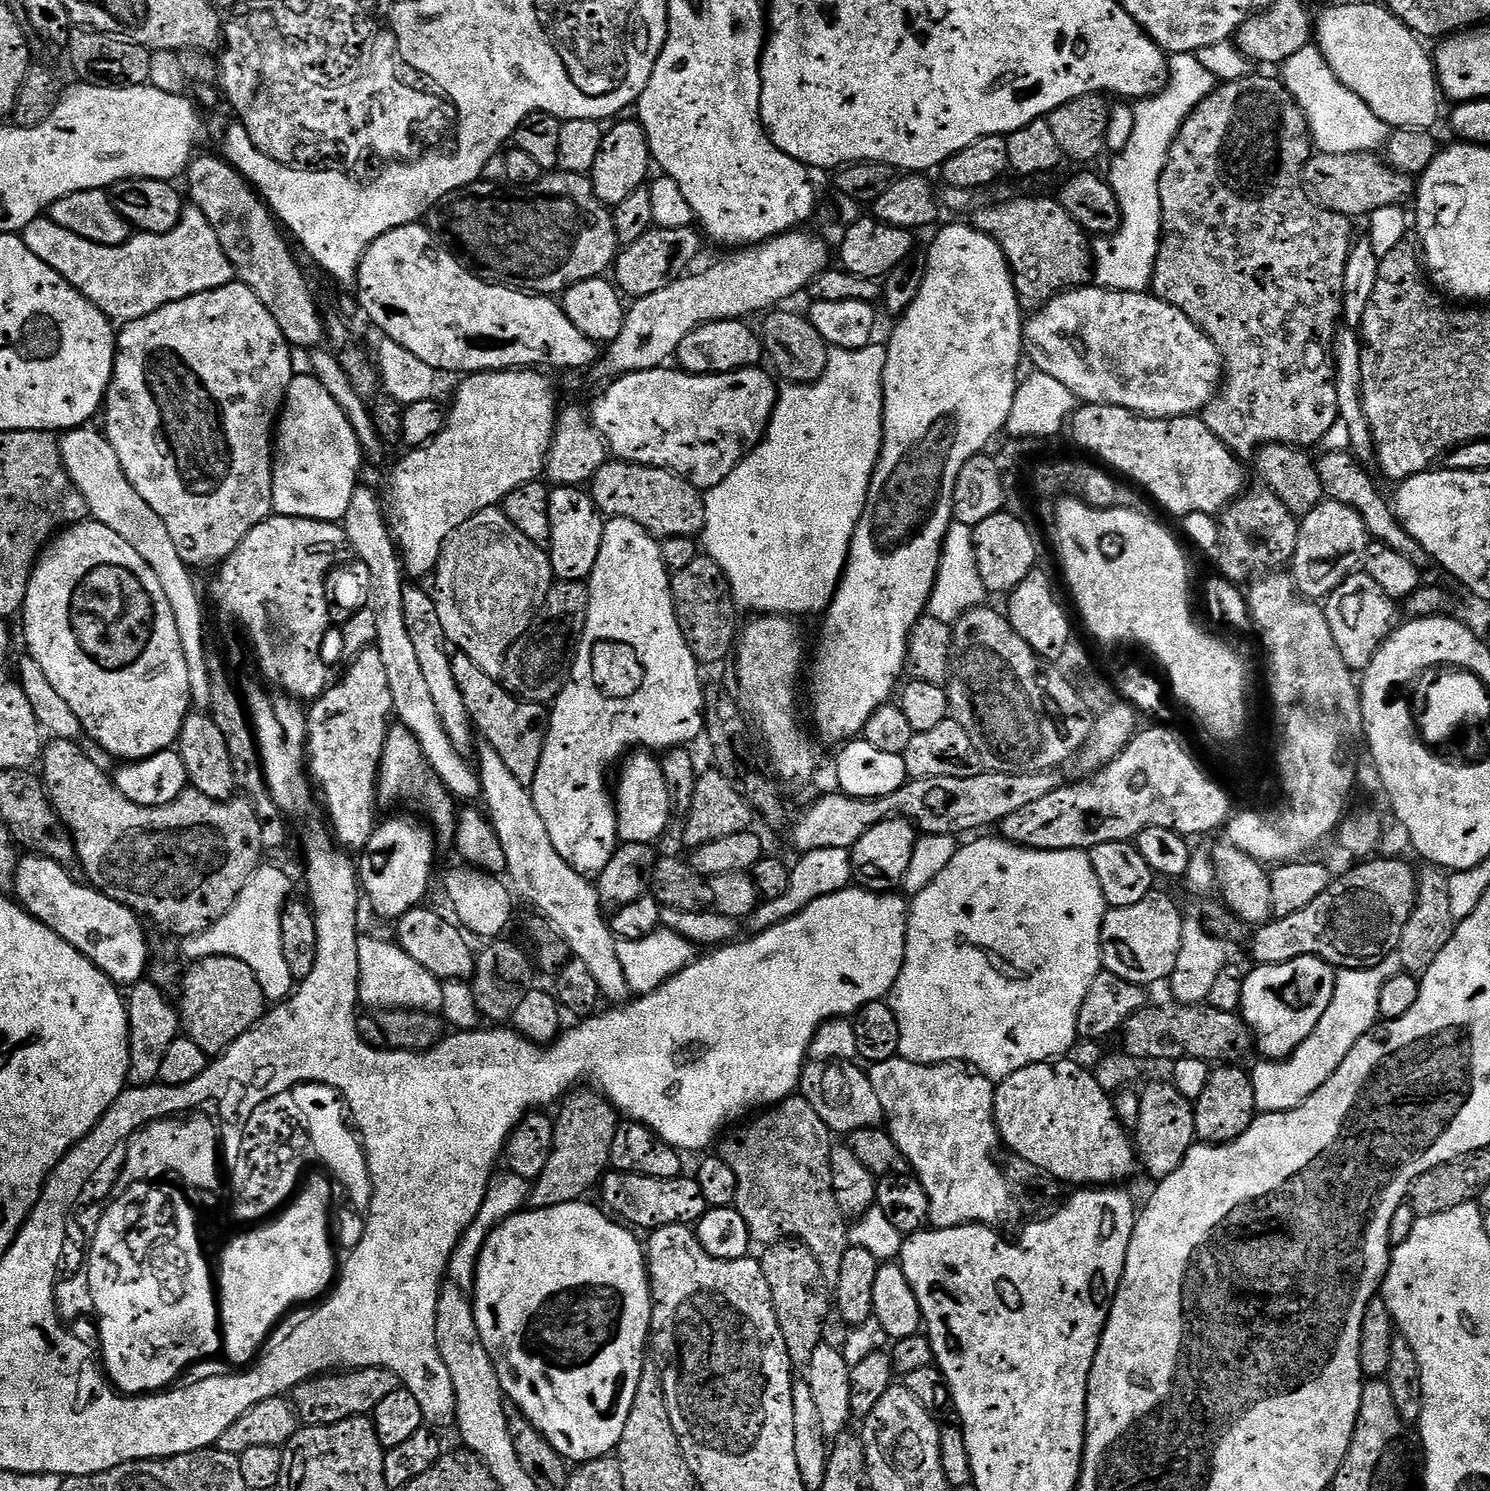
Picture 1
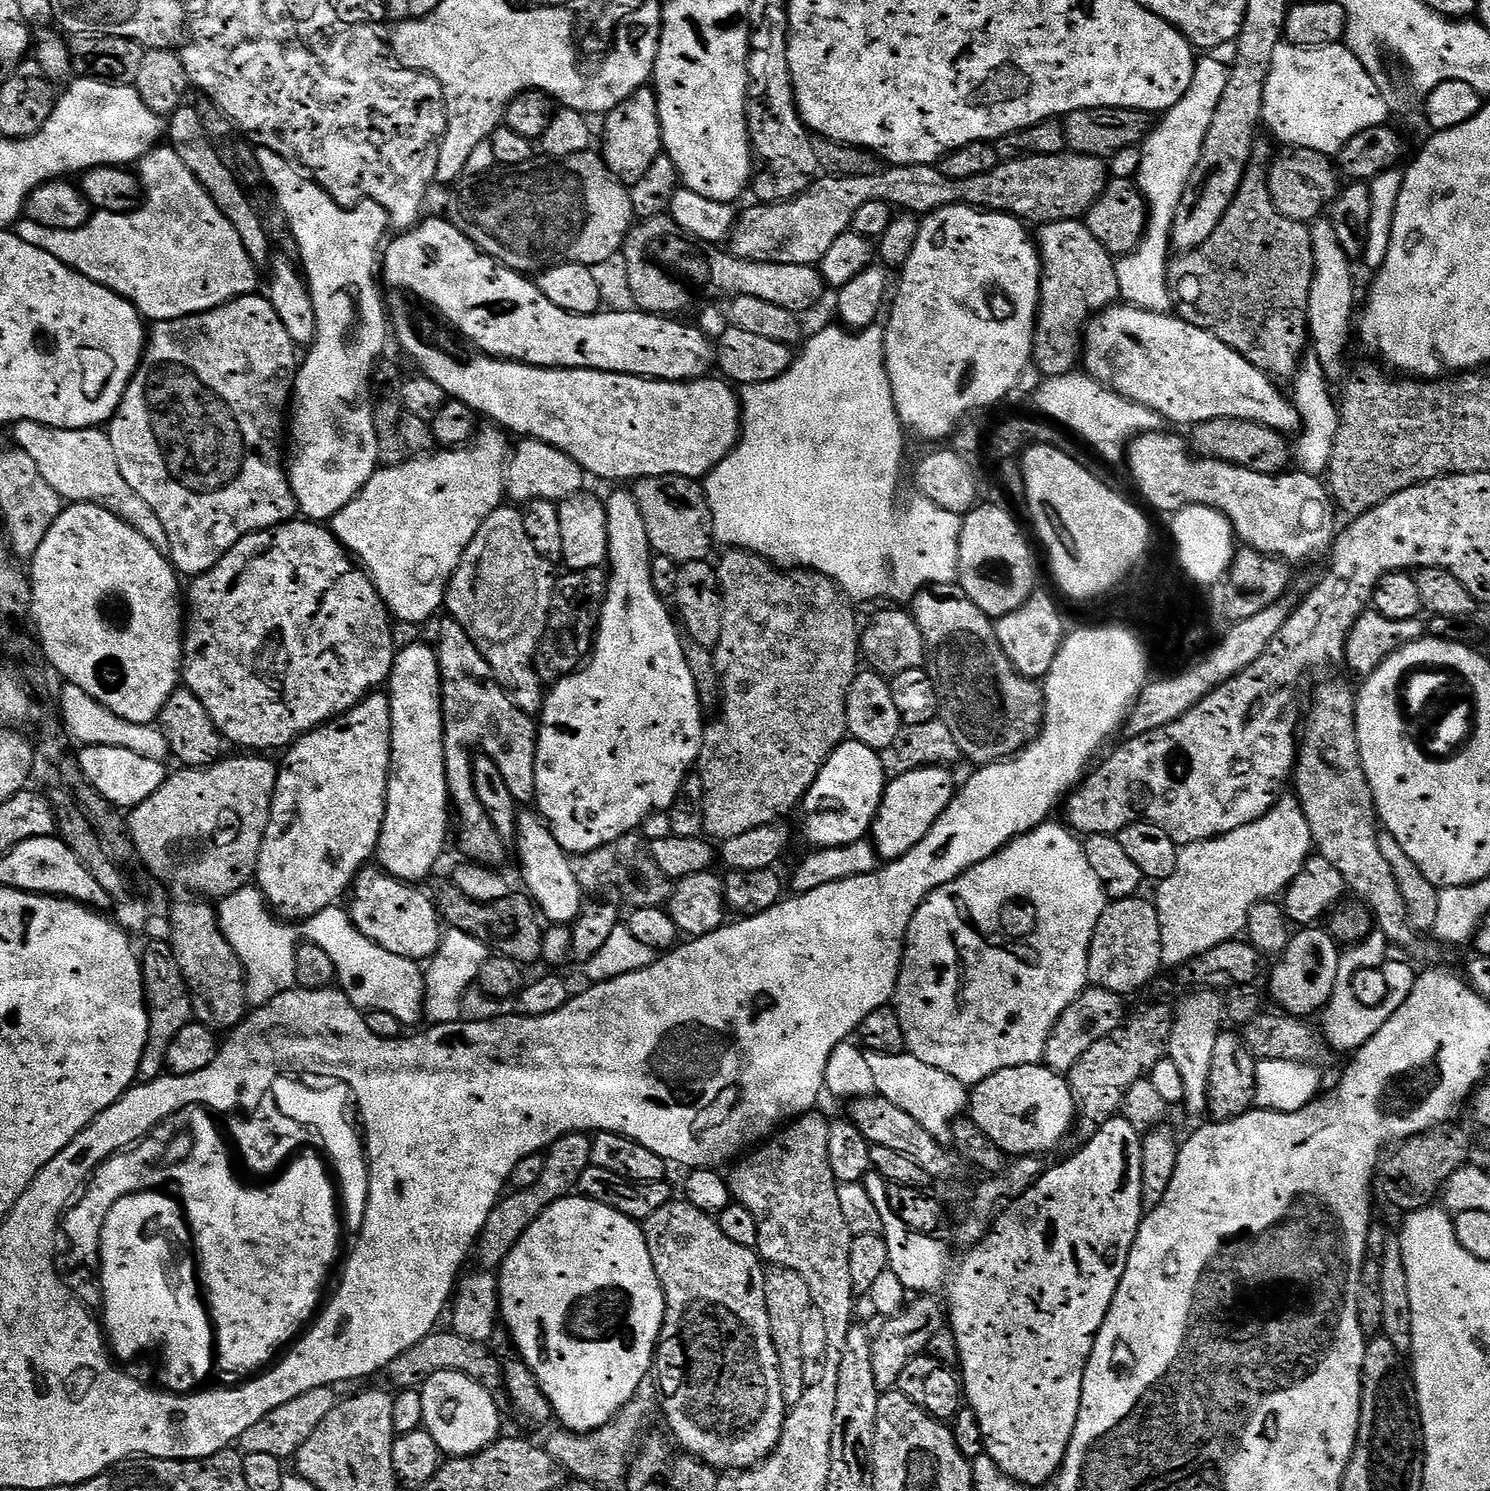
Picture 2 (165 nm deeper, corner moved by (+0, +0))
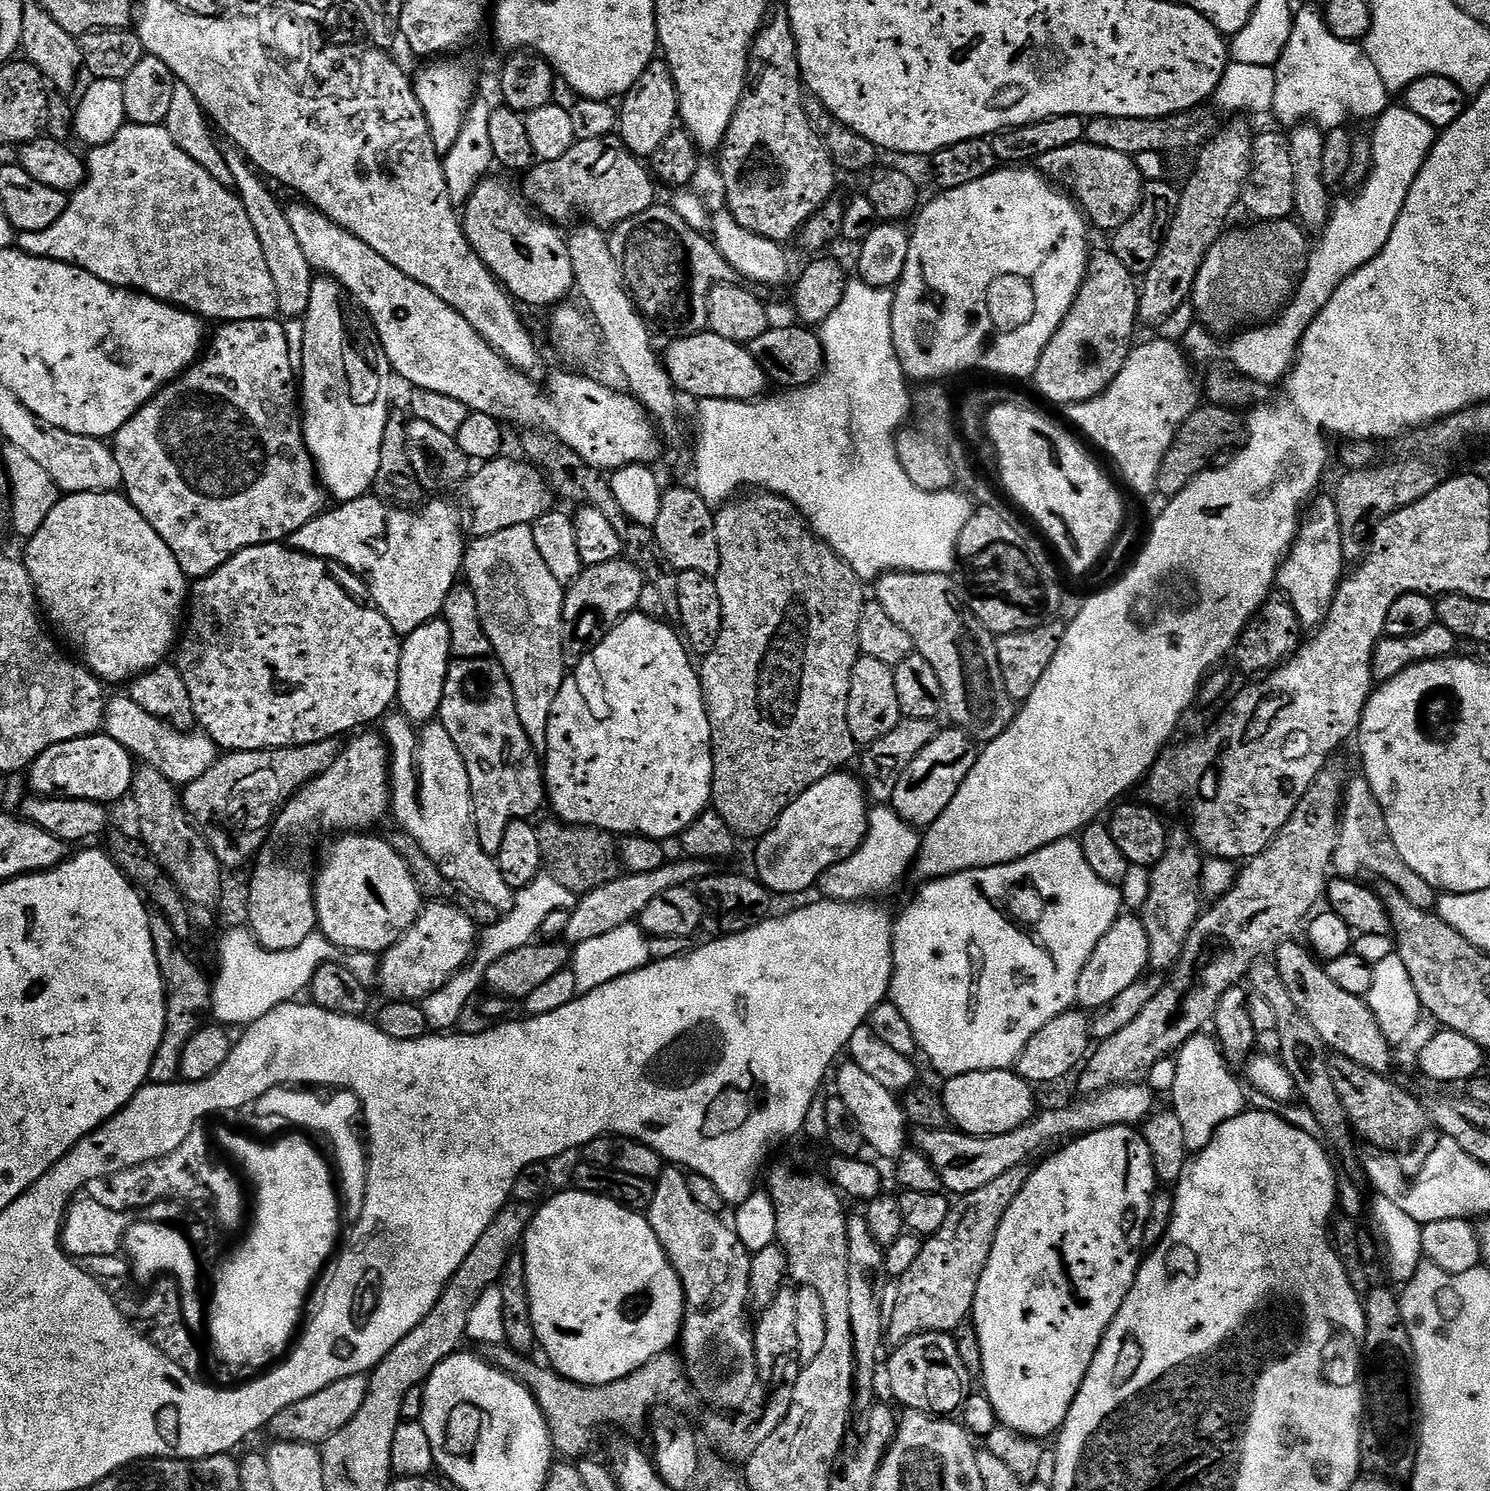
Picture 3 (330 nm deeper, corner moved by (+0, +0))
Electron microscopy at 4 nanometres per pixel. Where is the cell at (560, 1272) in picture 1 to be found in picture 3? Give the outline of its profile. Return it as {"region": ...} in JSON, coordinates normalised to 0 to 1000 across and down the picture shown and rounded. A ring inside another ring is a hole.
{"region":[[[386,798],[370,802],[368,801],[359,811],[356,822],[352,826],[350,832],[353,865],[356,871],[356,884],[358,887],[360,900],[363,905],[365,903],[366,911],[364,910],[364,911],[374,922],[379,923],[386,928],[391,928],[393,931],[407,930],[409,927],[415,927],[415,924],[420,924],[420,922],[423,922],[431,916],[434,916],[434,913],[436,913],[442,908],[449,906],[456,899],[456,889],[459,887],[459,863],[452,849],[448,846],[448,842],[444,838],[444,833],[442,833],[442,828],[439,828],[434,815],[426,813],[419,808],[412,806],[406,802],[399,802]]]}

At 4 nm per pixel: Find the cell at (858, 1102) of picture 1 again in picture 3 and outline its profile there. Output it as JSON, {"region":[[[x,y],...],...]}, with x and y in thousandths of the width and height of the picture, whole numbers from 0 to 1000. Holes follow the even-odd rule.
{"region":[[[766,726],[750,727],[748,730],[743,730],[741,732],[724,737],[715,743],[699,745],[695,750],[683,755],[683,758],[678,758],[675,761],[652,762],[638,756],[632,758],[615,757],[611,760],[611,765],[614,772],[619,773],[627,782],[627,785],[630,785],[630,790],[632,790],[634,797],[637,800],[642,799],[641,801],[645,803],[654,798],[659,798],[659,795],[667,793],[667,790],[675,787],[675,785],[681,785],[681,782],[690,781],[692,775],[697,775],[700,770],[705,771],[712,766],[717,766],[740,757],[767,755],[777,742],[777,735],[770,726]]]}

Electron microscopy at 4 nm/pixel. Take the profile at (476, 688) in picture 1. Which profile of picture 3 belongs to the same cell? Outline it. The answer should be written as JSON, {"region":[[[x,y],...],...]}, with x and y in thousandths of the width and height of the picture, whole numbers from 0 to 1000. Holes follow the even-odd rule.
{"region":[[[307,390],[302,396],[298,404],[297,414],[303,423],[303,443],[301,445],[294,483],[298,486],[302,495],[305,495],[305,500],[307,500],[313,511],[313,516],[315,519],[316,537],[318,538],[321,565],[323,565],[323,570],[326,570],[326,573],[333,575],[334,567],[337,567],[337,561],[340,559],[340,554],[342,554],[342,551],[346,550],[359,548],[359,545],[362,541],[366,541],[366,529],[364,510],[358,503],[356,495],[353,495],[350,484],[348,484],[344,461],[342,460],[341,453],[339,452],[339,448],[336,445],[336,443],[331,440],[331,435],[323,423],[321,404],[313,391]]]}

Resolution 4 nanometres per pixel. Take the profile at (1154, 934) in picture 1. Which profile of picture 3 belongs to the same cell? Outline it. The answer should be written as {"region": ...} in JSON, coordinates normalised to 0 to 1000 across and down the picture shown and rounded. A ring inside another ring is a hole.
{"region":[[[752,613],[740,626],[740,632],[734,634],[734,640],[732,640],[732,645],[726,648],[726,653],[723,653],[723,664],[722,665],[722,673],[726,677],[732,677],[737,675],[742,675],[756,661],[761,661],[762,657],[768,654],[772,643],[772,629],[769,626],[767,616],[762,613]]]}

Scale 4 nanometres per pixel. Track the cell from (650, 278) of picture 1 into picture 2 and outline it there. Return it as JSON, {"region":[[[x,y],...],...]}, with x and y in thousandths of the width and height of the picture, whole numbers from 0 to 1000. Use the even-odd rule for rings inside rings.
{"region":[[[719,101],[704,105],[687,105],[683,107],[675,107],[667,114],[656,117],[654,119],[635,119],[635,117],[632,117],[628,110],[602,110],[594,112],[589,117],[583,117],[581,119],[553,117],[536,131],[521,135],[523,137],[507,137],[500,142],[497,142],[490,159],[490,168],[496,174],[550,178],[550,174],[554,173],[554,168],[560,165],[560,162],[571,154],[573,144],[576,144],[576,140],[581,135],[595,135],[600,141],[611,142],[618,146],[635,138],[648,138],[659,140],[661,142],[675,142],[693,152],[724,148],[730,146],[733,139],[738,135],[744,121],[745,113],[739,105],[723,103]]]}

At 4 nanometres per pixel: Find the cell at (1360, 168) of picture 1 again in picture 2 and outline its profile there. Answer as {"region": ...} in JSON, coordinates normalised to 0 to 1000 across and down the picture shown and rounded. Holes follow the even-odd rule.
{"region":[[[876,99],[862,101],[858,105],[859,103],[853,108],[851,115],[851,127],[854,130],[854,135],[863,146],[883,148],[888,143],[886,142],[893,138],[901,128],[901,118],[897,111],[895,108],[893,110],[891,108],[893,107],[889,103]]]}

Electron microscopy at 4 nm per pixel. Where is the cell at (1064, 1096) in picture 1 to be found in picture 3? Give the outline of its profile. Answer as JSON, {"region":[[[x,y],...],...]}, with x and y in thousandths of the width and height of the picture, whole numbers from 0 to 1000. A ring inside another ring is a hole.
{"region":[[[668,716],[651,720],[643,720],[633,725],[632,734],[637,752],[644,759],[652,762],[666,762],[683,758],[689,751],[696,748],[693,728],[687,724],[681,718]]]}

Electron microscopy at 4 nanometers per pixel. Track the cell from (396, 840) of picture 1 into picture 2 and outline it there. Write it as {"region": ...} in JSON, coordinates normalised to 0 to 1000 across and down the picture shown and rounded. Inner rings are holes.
{"region":[[[274,432],[268,435],[259,459],[263,482],[263,510],[260,517],[259,546],[252,568],[252,579],[260,587],[282,592],[293,582],[301,563],[302,536],[298,510],[297,468],[293,435]]]}

